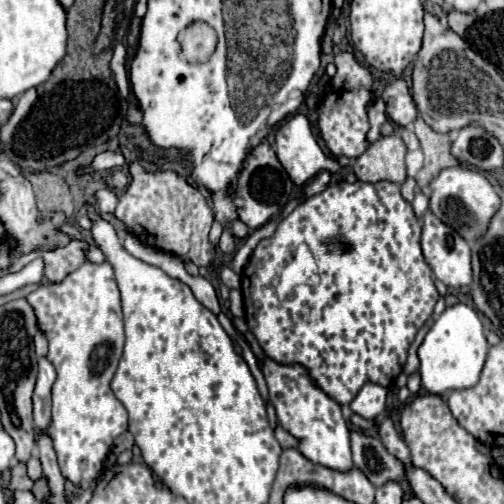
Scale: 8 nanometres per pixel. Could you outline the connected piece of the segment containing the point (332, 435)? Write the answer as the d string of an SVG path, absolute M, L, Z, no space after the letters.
M264 358L262 372L270 390L270 402L276 408L278 424L298 440L298 450L314 464L340 472L350 470L354 466L350 454L350 428L342 416L340 404L326 392L320 392L320 388L312 384L308 370L300 368L300 364L276 364L272 358Z

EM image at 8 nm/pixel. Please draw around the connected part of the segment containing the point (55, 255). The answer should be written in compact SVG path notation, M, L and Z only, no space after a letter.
M72 240L66 248L50 252L48 256L50 256L50 262L54 264L54 270L48 270L50 282L60 284L60 280L64 280L64 276L74 272L78 266L82 266L84 264L84 248L86 248L86 242Z

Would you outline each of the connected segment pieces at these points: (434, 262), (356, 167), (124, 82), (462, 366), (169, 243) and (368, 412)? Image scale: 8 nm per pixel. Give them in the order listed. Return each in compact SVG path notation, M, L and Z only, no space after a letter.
M430 210L422 218L422 252L436 278L446 286L460 288L472 282L470 244Z
M382 136L370 148L358 156L352 164L352 170L358 180L362 182L396 182L402 184L406 180L406 166L404 166L406 146L400 136Z
M122 44L114 46L114 56L112 56L110 68L116 76L120 96L124 100L130 100L130 84L128 84L128 70L126 70L126 46L122 46Z
M454 304L446 308L430 326L422 346L418 348L420 376L424 388L430 394L438 396L450 390L472 388L480 378L486 354L488 354L488 342L484 336L482 320L478 318L476 310L466 304Z
M134 162L130 164L130 174L132 178L162 178L162 186L152 180L132 180L126 192L120 194L114 216L124 222L126 228L146 246L176 254L182 260L194 262L196 266L208 266L216 256L216 248L208 240L214 216L204 192L186 182L182 174L172 170L146 172L140 164Z
M368 382L358 392L358 396L350 402L350 410L366 420L374 420L378 414L384 412L386 396L388 396L388 388Z

